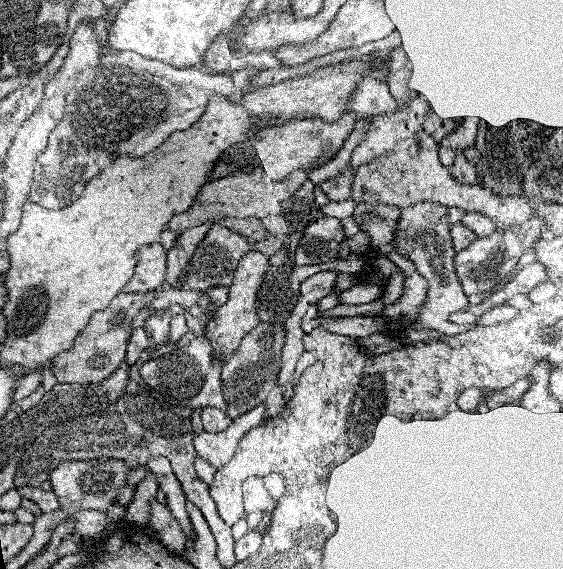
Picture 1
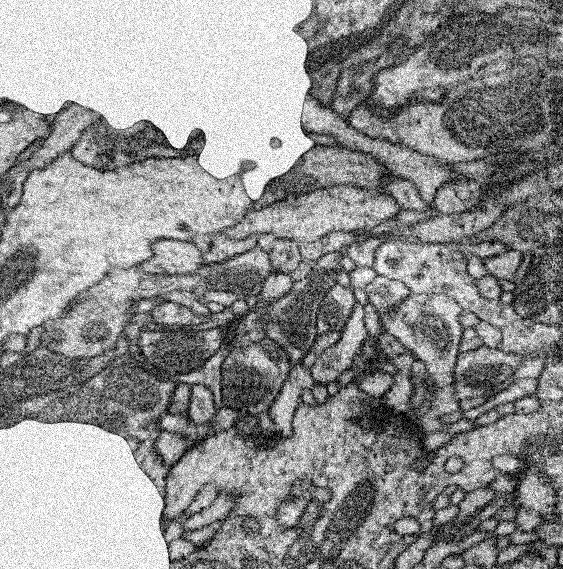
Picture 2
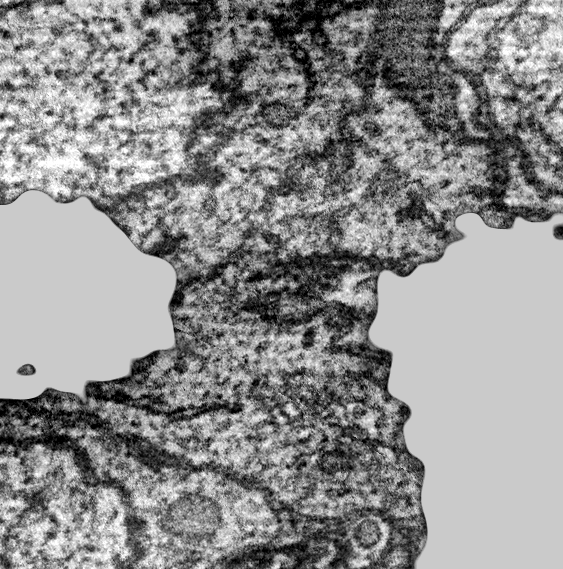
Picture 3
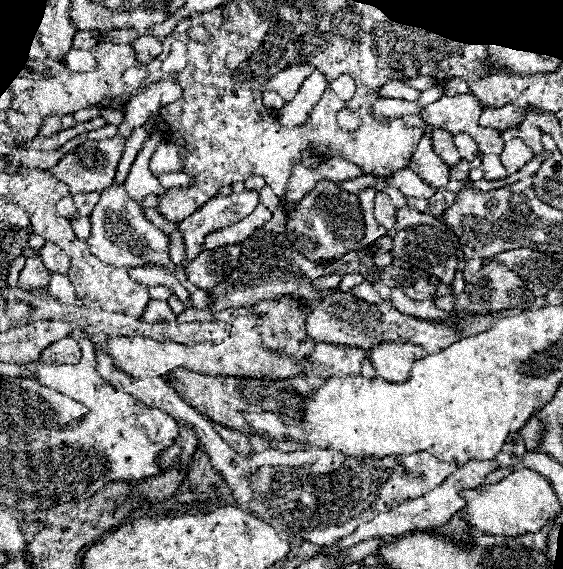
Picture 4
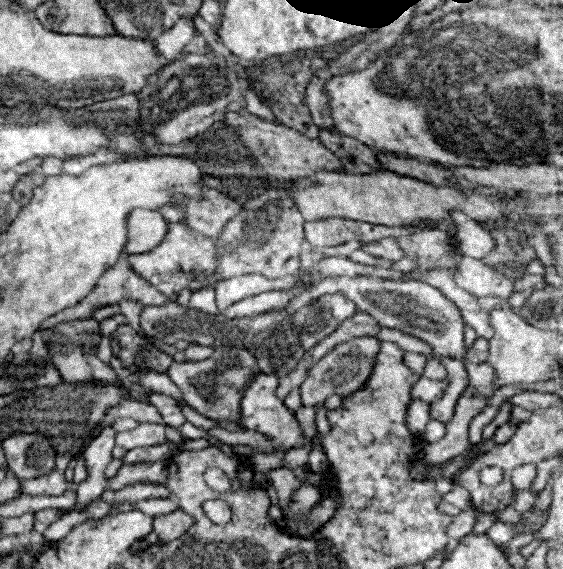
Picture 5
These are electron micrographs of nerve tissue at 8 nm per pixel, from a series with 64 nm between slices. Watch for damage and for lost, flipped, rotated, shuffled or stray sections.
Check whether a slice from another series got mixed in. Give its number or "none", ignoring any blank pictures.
3

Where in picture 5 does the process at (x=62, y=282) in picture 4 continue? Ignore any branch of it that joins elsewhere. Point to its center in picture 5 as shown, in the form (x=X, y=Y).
(x=474, y=242)

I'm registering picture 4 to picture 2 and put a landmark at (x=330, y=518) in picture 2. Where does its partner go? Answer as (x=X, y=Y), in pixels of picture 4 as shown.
(x=271, y=71)

